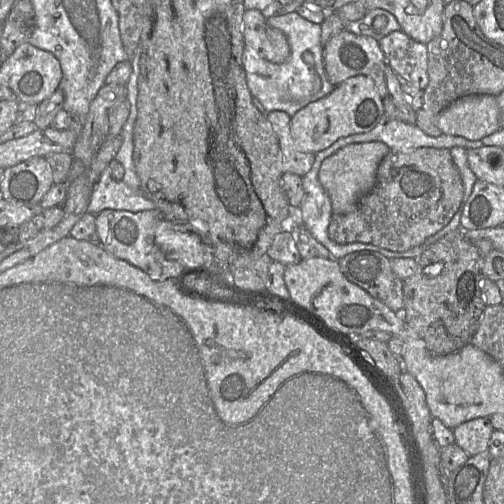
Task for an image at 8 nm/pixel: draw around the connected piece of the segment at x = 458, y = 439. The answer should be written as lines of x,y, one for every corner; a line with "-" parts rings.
490,417
466,421
453,429
455,443
467,454
474,456
488,452
489,440
494,427

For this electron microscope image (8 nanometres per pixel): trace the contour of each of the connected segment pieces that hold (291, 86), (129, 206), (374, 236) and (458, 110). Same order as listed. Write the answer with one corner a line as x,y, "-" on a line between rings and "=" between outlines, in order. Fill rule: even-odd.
297,11
272,16
267,19
267,24
284,33
290,55
283,63
275,64
245,46
242,63
247,86
252,96
261,102
266,113
278,110
292,117
297,111
328,95
335,88
325,73
323,46
320,42
321,26
304,19
=
107,166
94,186
87,211
97,215
105,209
139,212
155,208
154,202
144,196
141,188
134,190
123,181
114,180
=
449,149
389,152
377,168
374,187
358,200
354,209
346,214
332,214
328,235
338,244
366,243
405,252
443,229
457,212
462,197
462,180
=
468,95
445,107
436,117
443,134
479,140
501,129
495,95

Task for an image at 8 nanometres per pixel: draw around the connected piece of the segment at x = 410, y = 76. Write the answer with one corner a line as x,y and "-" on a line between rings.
402,30
393,31
379,40
389,67
401,82
424,90
428,85
426,44
415,41

